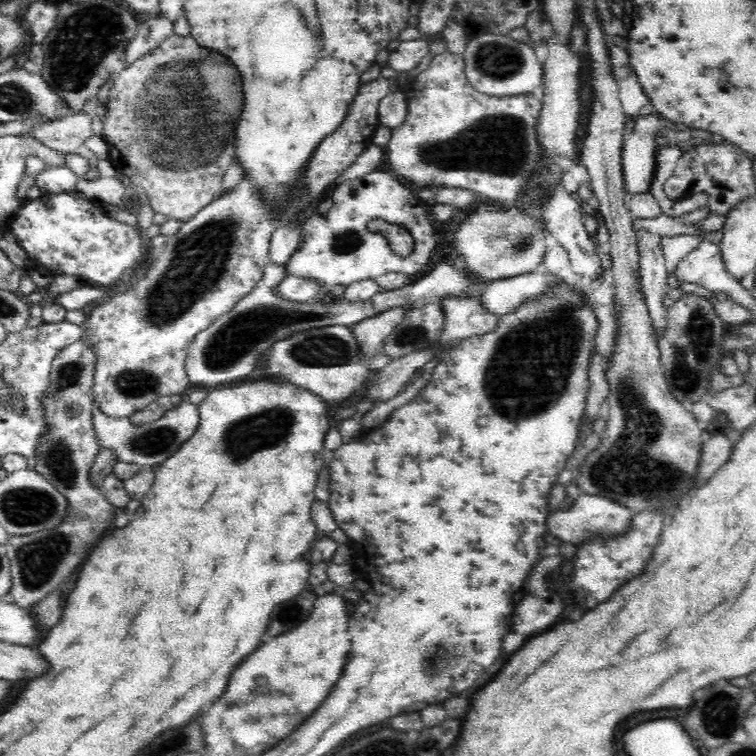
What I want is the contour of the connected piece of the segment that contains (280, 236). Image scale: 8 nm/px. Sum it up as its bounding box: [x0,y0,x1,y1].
[269,222,301,267]

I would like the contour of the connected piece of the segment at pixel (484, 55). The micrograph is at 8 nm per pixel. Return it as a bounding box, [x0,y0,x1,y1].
[465,34,543,96]

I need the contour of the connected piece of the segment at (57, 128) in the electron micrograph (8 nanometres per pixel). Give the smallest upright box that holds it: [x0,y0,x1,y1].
[26,113,100,180]

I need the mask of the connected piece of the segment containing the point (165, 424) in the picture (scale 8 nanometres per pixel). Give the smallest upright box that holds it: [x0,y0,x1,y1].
[93,400,199,468]

